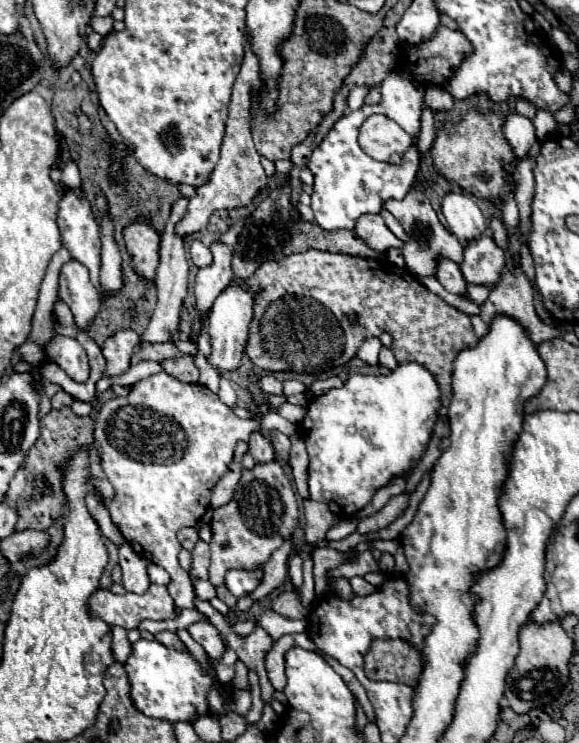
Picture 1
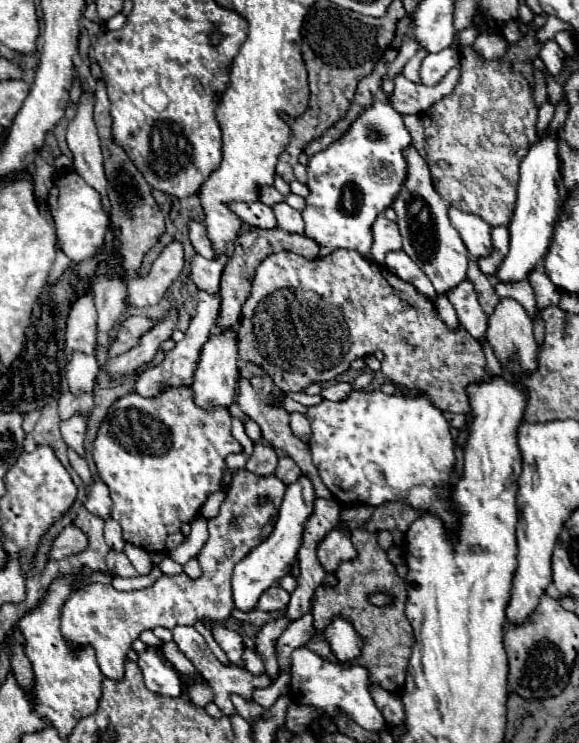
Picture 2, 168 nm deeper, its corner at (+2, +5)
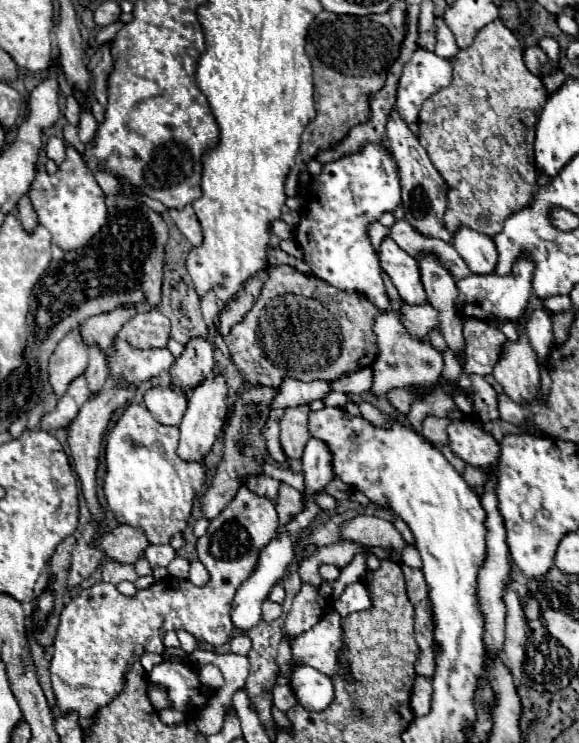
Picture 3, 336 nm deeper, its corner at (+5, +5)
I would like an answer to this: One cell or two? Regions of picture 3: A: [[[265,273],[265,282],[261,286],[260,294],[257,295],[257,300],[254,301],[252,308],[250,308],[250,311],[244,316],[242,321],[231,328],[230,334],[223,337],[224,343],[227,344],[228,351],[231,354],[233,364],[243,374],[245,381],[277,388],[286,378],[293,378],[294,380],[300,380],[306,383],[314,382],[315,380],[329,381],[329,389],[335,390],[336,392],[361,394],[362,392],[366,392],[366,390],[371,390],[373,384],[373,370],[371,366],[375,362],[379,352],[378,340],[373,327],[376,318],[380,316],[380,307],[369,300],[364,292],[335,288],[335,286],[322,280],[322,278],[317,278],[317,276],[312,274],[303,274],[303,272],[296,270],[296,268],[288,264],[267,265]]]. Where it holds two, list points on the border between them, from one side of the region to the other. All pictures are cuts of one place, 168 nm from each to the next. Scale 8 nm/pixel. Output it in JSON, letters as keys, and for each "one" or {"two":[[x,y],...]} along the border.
{"A":{"two":[[370,367],[360,367],[347,371],[329,381]]}}

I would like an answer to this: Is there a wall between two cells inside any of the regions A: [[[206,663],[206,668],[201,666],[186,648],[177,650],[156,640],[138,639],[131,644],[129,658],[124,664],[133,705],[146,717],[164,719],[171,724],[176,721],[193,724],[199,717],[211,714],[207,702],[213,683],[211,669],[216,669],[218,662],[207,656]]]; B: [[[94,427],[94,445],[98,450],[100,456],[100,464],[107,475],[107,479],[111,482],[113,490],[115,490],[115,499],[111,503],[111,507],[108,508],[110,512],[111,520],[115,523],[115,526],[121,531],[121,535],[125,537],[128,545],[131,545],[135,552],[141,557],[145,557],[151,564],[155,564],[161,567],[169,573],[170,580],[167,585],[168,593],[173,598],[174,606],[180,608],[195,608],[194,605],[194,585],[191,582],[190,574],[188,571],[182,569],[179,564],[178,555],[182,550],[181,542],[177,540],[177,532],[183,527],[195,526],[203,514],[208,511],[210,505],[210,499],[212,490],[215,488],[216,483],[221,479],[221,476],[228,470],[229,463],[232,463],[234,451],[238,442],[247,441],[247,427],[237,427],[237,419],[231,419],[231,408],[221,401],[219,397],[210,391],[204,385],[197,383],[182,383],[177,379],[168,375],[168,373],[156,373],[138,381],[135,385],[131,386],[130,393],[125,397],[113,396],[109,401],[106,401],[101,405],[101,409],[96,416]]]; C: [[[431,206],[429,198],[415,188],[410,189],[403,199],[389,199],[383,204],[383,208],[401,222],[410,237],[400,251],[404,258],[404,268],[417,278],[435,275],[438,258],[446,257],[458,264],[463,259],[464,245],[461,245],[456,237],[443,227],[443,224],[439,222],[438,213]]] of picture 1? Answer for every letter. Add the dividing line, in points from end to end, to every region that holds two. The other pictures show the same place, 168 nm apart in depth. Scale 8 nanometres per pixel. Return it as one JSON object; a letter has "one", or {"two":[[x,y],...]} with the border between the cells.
{"A":"one","B":"one","C":"one"}

